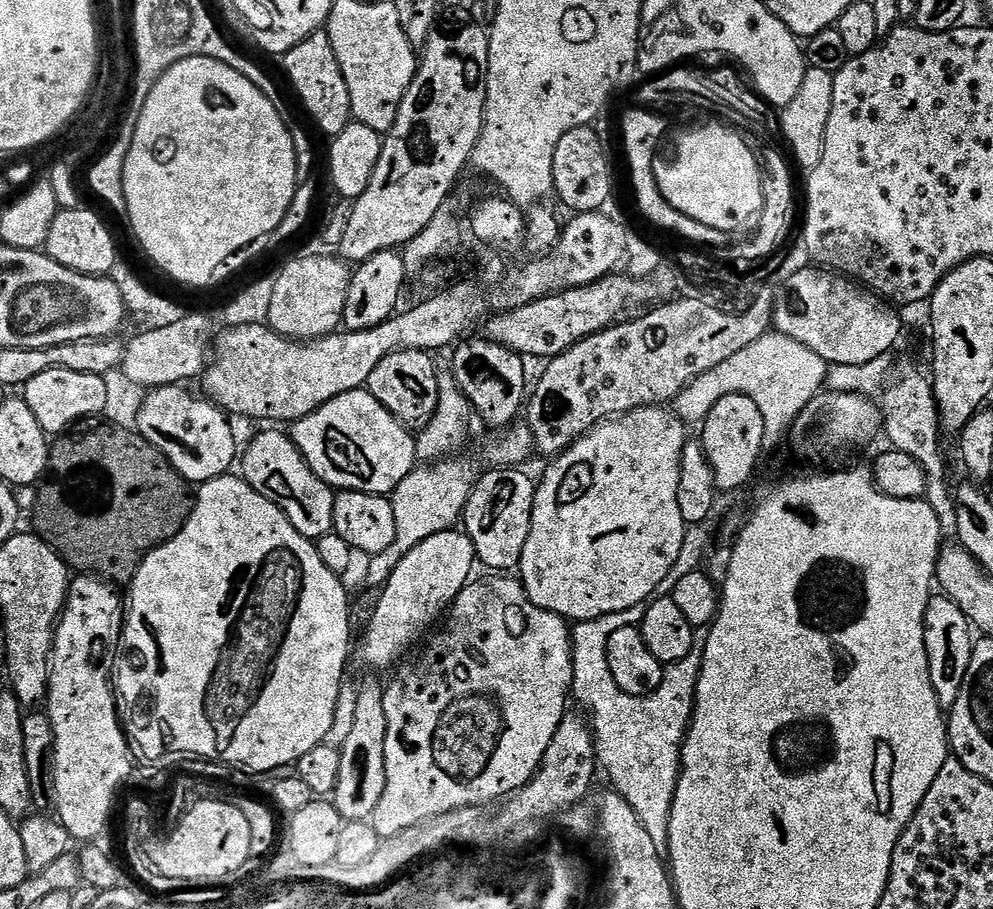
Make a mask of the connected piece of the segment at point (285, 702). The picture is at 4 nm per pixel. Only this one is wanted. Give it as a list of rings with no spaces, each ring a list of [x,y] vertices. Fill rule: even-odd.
[[[229,474],[208,480],[205,484],[199,485],[194,496],[192,513],[184,529],[170,542],[166,542],[153,550],[142,561],[140,569],[136,571],[135,578],[130,581],[132,597],[127,597],[126,600],[122,647],[119,649],[114,665],[116,711],[120,714],[120,722],[129,741],[140,740],[140,745],[138,746],[139,748],[144,748],[144,752],[148,752],[148,756],[160,756],[160,752],[168,752],[168,748],[184,748],[184,752],[208,752],[208,756],[224,756],[224,760],[240,760],[240,764],[252,764],[252,768],[268,768],[273,773],[277,770],[284,770],[280,768],[286,767],[287,764],[288,767],[295,765],[296,761],[302,758],[302,754],[308,753],[309,750],[314,750],[314,746],[325,743],[330,734],[330,726],[336,717],[342,685],[345,683],[345,681],[343,682],[344,667],[348,664],[348,647],[352,644],[352,616],[348,613],[348,592],[344,589],[344,584],[340,580],[343,579],[337,573],[331,572],[326,566],[326,562],[322,562],[322,558],[318,558],[315,543],[307,540],[302,534],[298,534],[298,530],[294,530],[294,526],[290,526],[290,518],[286,518],[286,514],[282,514],[282,510],[278,510],[278,506],[274,506],[274,502],[262,498],[262,494],[258,494],[258,490],[251,488],[247,480],[236,474]]]

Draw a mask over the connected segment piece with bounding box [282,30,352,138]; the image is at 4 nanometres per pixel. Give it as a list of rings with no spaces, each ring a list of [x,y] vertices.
[[[327,31],[315,32],[310,38],[298,42],[282,57],[284,68],[300,95],[306,111],[312,120],[325,132],[328,138],[342,134],[352,120],[350,106],[350,90],[346,90],[346,78],[342,74],[342,66],[338,66],[338,58],[334,54],[334,46],[330,42]]]

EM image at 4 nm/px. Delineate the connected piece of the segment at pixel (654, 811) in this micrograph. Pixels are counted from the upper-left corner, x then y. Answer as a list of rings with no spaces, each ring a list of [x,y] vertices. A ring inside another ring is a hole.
[[[642,602],[618,614],[579,621],[572,629],[572,696],[587,706],[593,736],[596,739],[596,759],[608,774],[613,789],[626,798],[646,832],[653,839],[660,856],[667,857],[669,820],[673,808],[677,780],[680,777],[681,746],[692,720],[696,704],[698,678],[711,625],[693,629],[694,642],[686,658],[665,665],[662,682],[650,696],[626,694],[611,673],[608,648],[610,636],[617,630],[639,627],[645,620],[648,604]]]

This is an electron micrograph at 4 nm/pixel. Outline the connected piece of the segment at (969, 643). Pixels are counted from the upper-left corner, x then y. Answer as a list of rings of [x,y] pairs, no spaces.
[[[943,594],[928,604],[928,609],[922,612],[922,627],[924,629],[924,655],[930,666],[930,682],[934,686],[934,694],[940,707],[950,710],[958,702],[958,694],[962,694],[962,682],[966,682],[966,670],[970,670],[970,658],[974,643],[972,623],[962,614],[962,610],[953,600]]]

